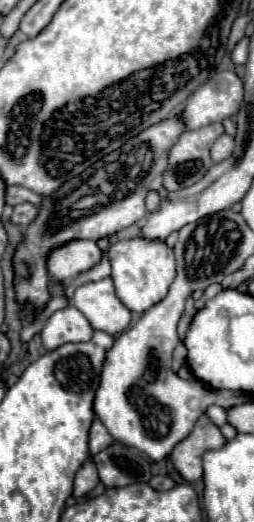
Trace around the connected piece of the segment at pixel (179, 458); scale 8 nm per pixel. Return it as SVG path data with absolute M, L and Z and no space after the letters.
M204 414L198 418L194 430L182 442L178 442L178 446L174 446L170 458L186 482L196 482L202 478L202 454L206 450L218 450L224 444L226 440L218 426L214 426Z

